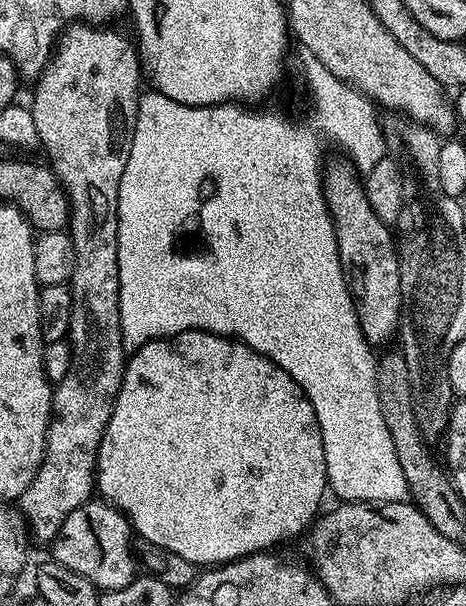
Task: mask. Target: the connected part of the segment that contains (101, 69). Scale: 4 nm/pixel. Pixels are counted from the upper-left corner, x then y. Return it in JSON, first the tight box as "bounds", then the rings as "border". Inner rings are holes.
{"bounds":[17,22,141,541],"border":[[[75,22],[63,29],[54,49],[50,62],[47,63],[43,73],[37,78],[34,85],[35,97],[29,101],[29,107],[33,114],[33,122],[37,122],[37,134],[41,148],[47,151],[46,159],[55,160],[53,171],[63,192],[67,195],[67,206],[69,209],[69,235],[71,245],[75,251],[75,265],[71,271],[69,287],[71,290],[71,325],[67,331],[71,345],[71,368],[67,371],[65,379],[54,385],[51,397],[51,421],[47,427],[47,445],[41,466],[29,482],[29,486],[19,496],[17,501],[18,511],[21,513],[30,535],[39,540],[54,541],[55,535],[61,530],[65,518],[77,510],[77,506],[87,503],[92,499],[95,487],[95,467],[97,466],[97,454],[101,446],[101,438],[105,434],[105,426],[109,426],[109,418],[113,414],[115,399],[119,393],[119,387],[123,381],[123,370],[125,367],[125,349],[123,347],[123,335],[121,334],[121,318],[119,317],[119,267],[117,266],[117,202],[119,201],[119,187],[121,186],[121,174],[125,174],[125,162],[131,149],[132,129],[129,127],[129,118],[134,117],[139,111],[139,76],[141,80],[141,53],[136,41],[130,35],[122,36],[115,26],[96,26],[90,22]]]}

